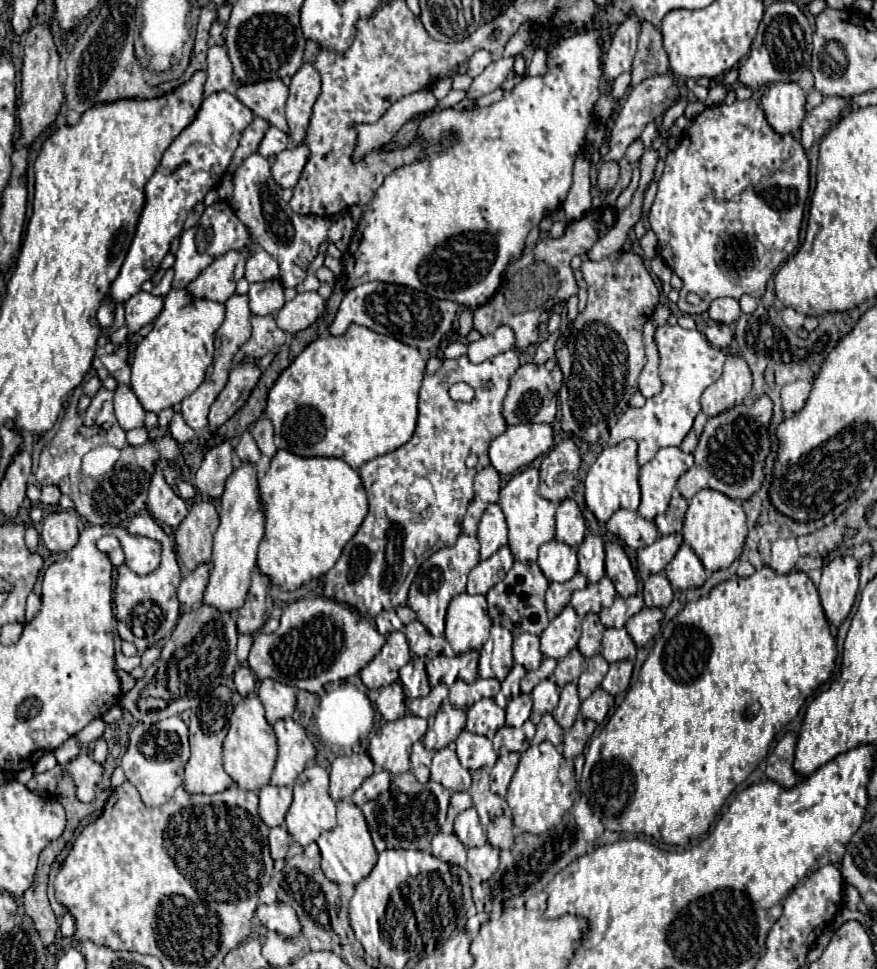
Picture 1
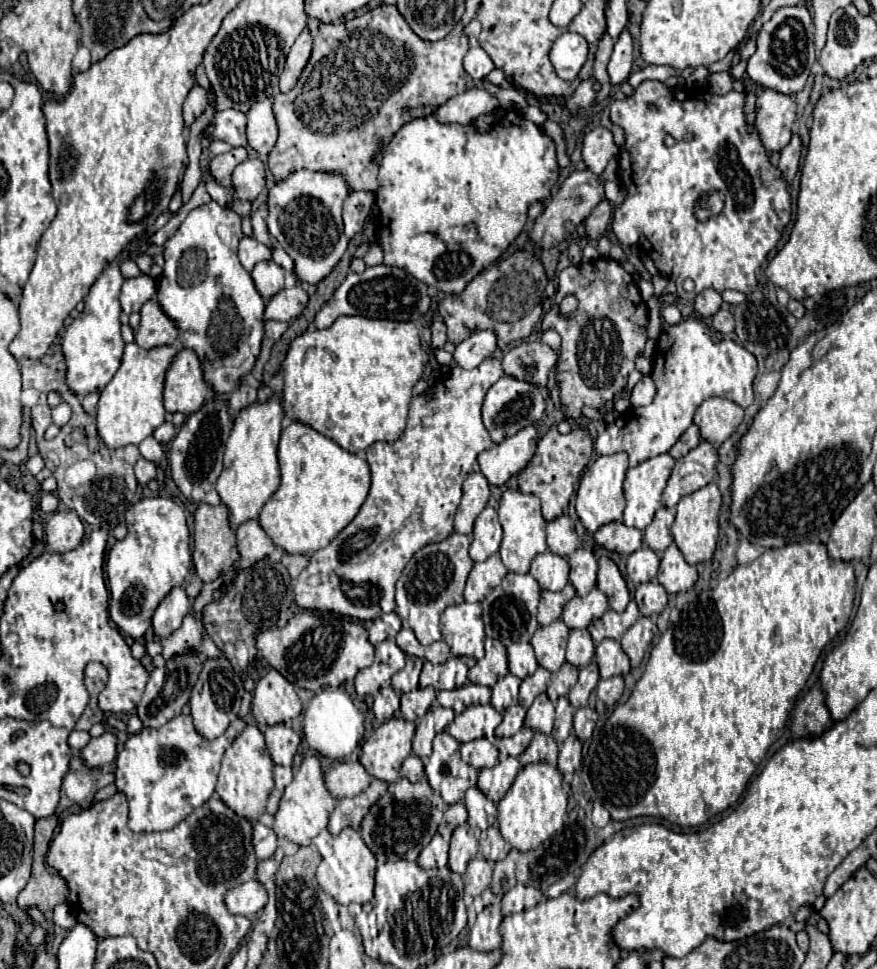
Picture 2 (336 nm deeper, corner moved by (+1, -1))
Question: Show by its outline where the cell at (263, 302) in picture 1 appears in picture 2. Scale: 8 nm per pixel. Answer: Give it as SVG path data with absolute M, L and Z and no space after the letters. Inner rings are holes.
M261 261L251 271L255 287L263 299L271 299L277 291L283 289L283 275L285 271L275 261Z

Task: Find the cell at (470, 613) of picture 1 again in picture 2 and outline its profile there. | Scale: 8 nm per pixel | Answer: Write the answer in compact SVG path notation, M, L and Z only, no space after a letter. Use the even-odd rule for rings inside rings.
M461 603L447 607L441 615L441 633L453 655L481 659L481 655L485 655L481 603Z

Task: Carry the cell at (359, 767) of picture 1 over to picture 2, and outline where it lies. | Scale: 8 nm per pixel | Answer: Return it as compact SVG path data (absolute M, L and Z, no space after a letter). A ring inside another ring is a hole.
M345 761L325 773L325 787L327 791L341 799L341 797L355 797L365 787L369 787L371 775L359 761Z

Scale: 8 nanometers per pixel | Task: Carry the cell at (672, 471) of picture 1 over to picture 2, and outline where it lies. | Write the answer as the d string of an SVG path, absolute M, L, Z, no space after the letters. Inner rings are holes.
M669 453L657 455L653 459L645 459L637 467L629 467L623 493L625 493L625 513L623 523L627 527L645 529L651 521L655 511L661 507L661 493L667 485L675 459Z

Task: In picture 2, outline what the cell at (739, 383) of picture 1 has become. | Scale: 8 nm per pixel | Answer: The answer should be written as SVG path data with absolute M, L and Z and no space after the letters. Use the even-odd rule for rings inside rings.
M711 397L699 405L693 423L699 427L701 439L719 447L741 421L743 409L737 403L721 397Z

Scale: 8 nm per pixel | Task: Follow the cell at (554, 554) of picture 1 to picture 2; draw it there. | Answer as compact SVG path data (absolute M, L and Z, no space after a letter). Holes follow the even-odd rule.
M545 551L531 561L529 575L537 579L541 589L561 591L569 583L569 565L561 555Z

